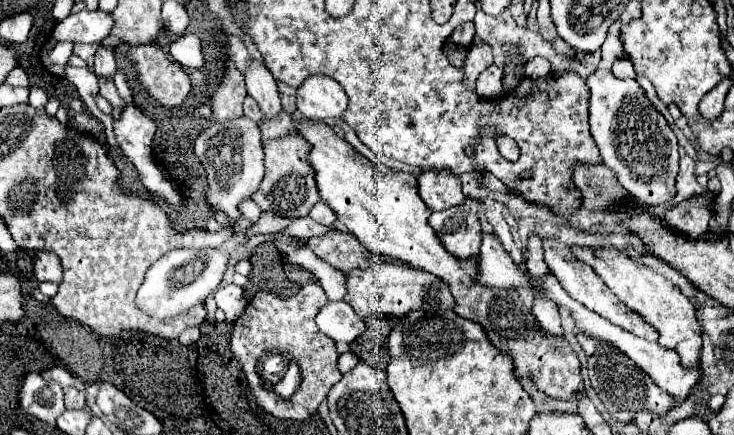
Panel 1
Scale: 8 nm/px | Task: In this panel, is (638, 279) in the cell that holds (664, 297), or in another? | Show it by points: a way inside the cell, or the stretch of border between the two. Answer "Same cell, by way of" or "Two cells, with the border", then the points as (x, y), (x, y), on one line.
Same cell, by way of (651, 293)

